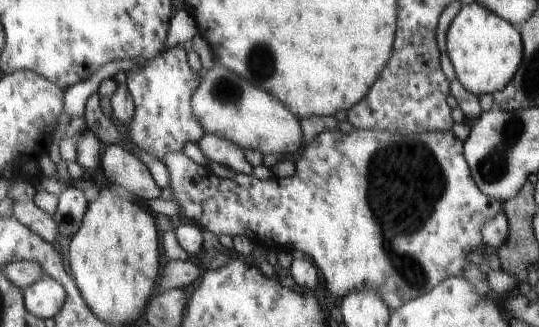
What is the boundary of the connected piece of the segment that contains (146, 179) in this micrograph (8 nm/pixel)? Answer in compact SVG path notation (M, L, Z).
M104 145L100 166L111 186L117 186L139 200L159 198L157 187L147 166L131 151L119 145Z

